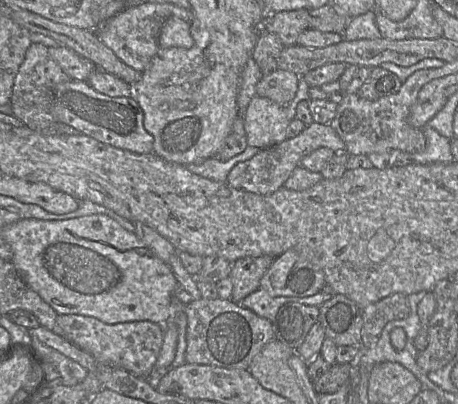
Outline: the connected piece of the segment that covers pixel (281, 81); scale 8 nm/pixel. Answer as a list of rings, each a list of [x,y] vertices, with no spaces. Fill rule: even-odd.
[[[276,69],[272,73],[262,75],[256,84],[256,96],[286,107],[296,95],[299,78],[300,76],[293,72]]]

